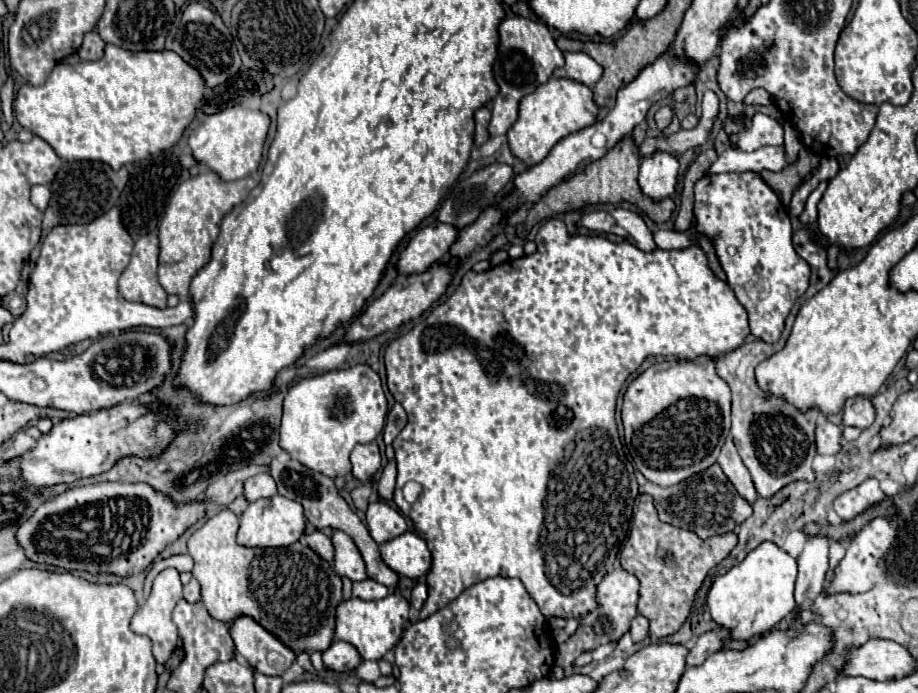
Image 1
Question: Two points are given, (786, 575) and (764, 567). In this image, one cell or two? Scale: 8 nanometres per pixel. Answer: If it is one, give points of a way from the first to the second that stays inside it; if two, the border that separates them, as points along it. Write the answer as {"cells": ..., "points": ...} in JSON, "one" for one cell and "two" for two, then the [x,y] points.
{"cells":"one","points":[[777,569]]}

